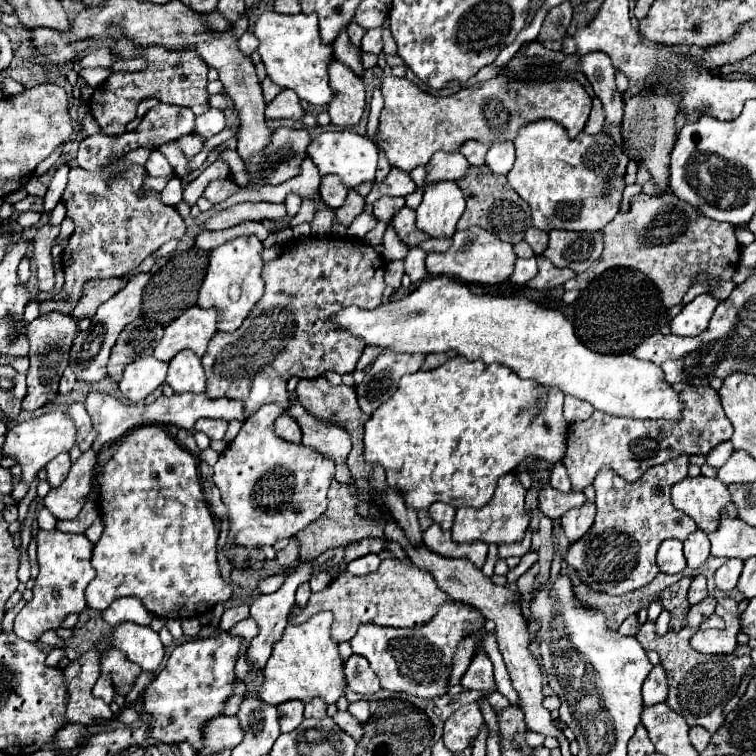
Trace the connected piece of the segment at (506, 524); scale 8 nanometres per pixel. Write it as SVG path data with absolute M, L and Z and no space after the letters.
M514 473L502 475L498 479L498 487L490 503L486 503L480 509L474 509L474 507L456 509L456 519L452 525L452 539L456 543L484 541L484 543L498 543L498 545L520 541L530 523L530 517L526 515L526 509L524 509L524 495L526 495L526 489L522 487L520 479Z

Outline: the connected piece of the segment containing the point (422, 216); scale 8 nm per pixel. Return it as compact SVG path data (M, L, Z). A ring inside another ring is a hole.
M454 181L428 183L424 189L422 203L416 209L416 225L420 231L428 233L430 237L452 237L462 213L464 213L464 197Z

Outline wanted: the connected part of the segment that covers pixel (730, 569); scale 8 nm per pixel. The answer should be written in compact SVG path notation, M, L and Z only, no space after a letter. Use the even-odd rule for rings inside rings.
M728 559L722 567L716 569L714 583L722 591L730 591L736 587L740 573L742 573L742 561L740 559Z

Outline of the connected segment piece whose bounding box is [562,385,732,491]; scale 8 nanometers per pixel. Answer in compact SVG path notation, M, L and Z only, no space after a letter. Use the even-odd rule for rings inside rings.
M688 385L680 391L680 401L684 403L680 421L618 419L602 411L594 411L590 419L572 423L568 427L568 451L562 459L572 481L572 491L584 491L592 485L602 467L614 469L626 481L636 481L654 465L682 453L708 455L712 447L732 437L732 425L720 407L718 393L710 385Z

